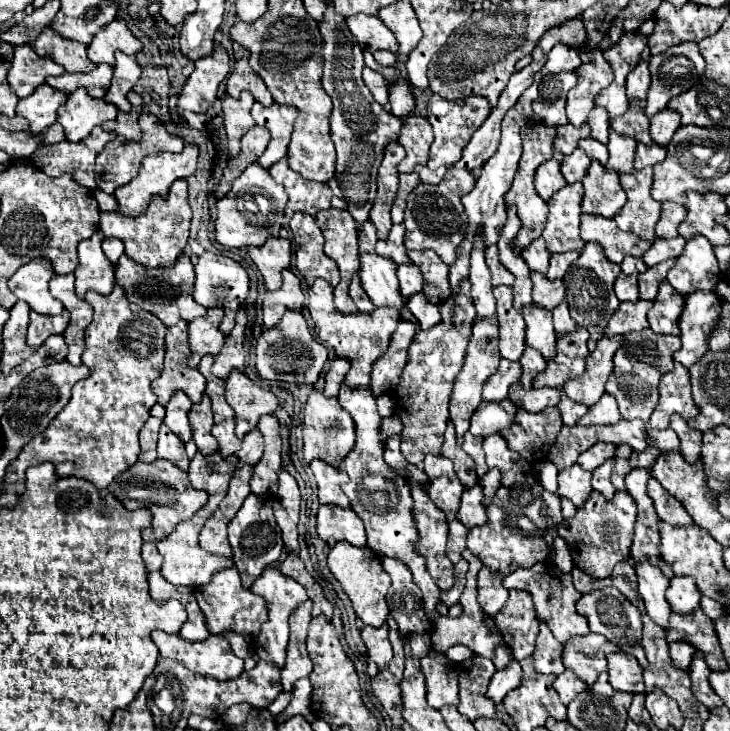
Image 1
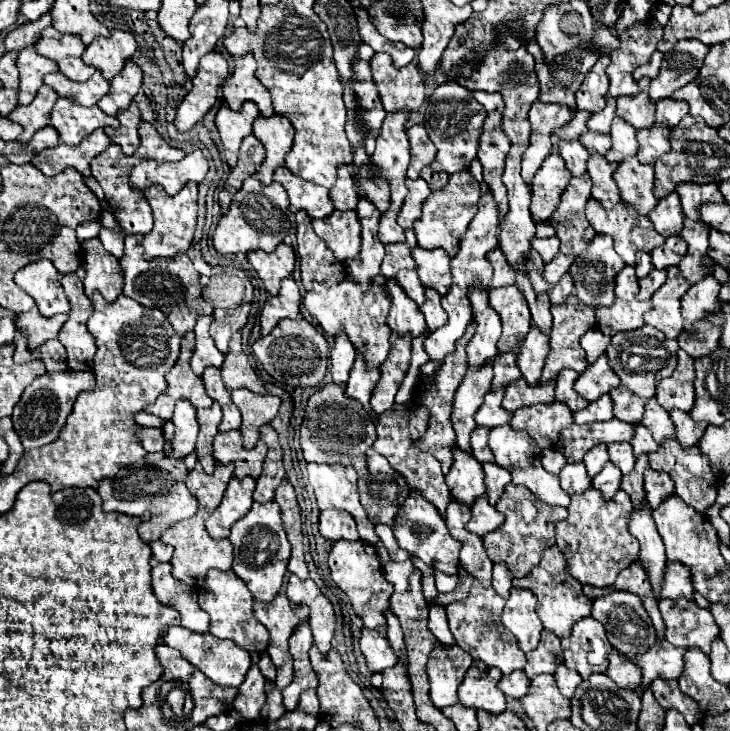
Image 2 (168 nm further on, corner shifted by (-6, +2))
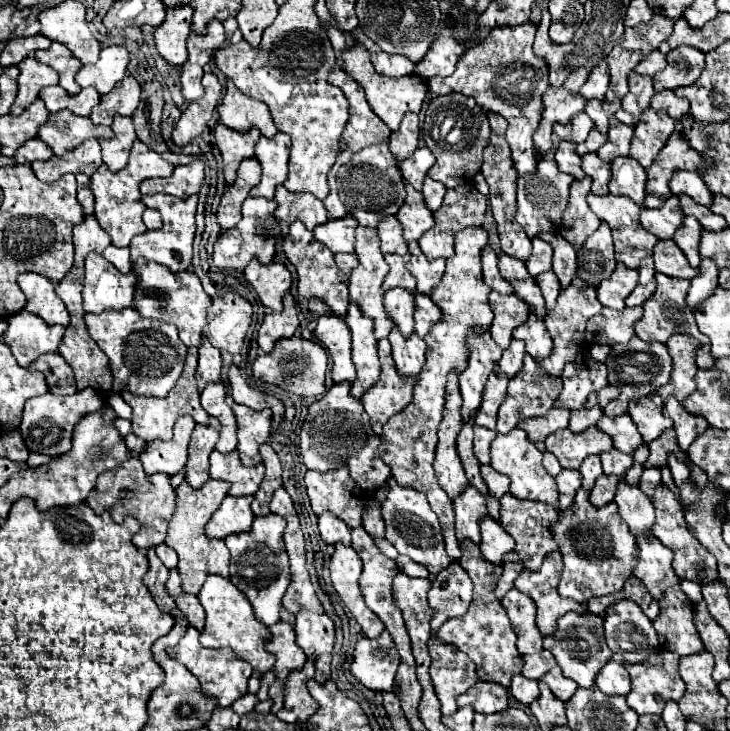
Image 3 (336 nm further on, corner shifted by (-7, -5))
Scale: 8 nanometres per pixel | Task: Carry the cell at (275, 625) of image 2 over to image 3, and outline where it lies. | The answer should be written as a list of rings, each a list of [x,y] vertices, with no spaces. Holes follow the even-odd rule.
[[[280,621],[280,623],[272,625],[270,631],[272,631],[272,641],[268,641],[266,647],[276,657],[276,663],[274,663],[276,681],[270,685],[268,697],[272,699],[272,713],[278,713],[284,707],[284,695],[282,693],[284,693],[284,687],[286,687],[286,681],[288,681],[288,675],[292,671],[302,669],[302,665],[306,663],[306,655],[296,645],[292,625]]]

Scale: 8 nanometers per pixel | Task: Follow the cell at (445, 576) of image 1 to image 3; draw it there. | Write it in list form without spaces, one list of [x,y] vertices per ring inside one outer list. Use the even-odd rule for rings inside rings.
[[[390,475],[384,485],[388,487],[386,499],[382,501],[382,519],[386,523],[386,539],[398,549],[400,555],[410,557],[412,561],[424,565],[432,575],[438,575],[442,569],[446,569],[452,559],[444,551],[444,537],[440,531],[438,517],[430,509],[426,495],[418,493],[410,487],[402,487],[396,483],[396,479]]]

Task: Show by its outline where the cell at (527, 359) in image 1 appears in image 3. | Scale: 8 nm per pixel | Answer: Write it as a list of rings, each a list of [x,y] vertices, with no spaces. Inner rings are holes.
[[[530,311],[528,321],[522,323],[522,327],[514,329],[514,339],[522,339],[526,343],[526,353],[530,353],[534,359],[548,357],[552,351],[552,339],[546,331],[546,325],[542,319]]]

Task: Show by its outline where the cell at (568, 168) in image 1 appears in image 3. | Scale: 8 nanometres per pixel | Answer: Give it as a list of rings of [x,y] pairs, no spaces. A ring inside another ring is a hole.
[[[560,141],[558,149],[556,149],[556,163],[558,163],[560,171],[570,173],[576,179],[584,179],[584,171],[580,167],[580,155],[576,153],[576,143]]]

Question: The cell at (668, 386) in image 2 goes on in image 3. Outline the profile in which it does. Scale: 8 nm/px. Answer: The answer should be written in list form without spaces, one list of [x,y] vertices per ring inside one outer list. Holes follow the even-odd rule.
[[[674,335],[674,339],[666,341],[666,347],[672,357],[672,375],[670,375],[670,383],[658,389],[658,395],[662,399],[674,395],[678,401],[684,401],[696,389],[694,375],[698,367],[694,363],[694,355],[696,349],[702,347],[702,343],[690,335]]]

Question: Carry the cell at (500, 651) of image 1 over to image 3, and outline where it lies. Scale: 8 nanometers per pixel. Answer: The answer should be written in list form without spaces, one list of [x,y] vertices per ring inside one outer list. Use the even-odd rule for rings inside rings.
[[[470,541],[462,543],[460,547],[462,547],[460,565],[464,567],[464,571],[470,575],[470,579],[474,583],[474,599],[470,603],[468,613],[446,621],[442,625],[442,629],[436,633],[436,637],[460,647],[474,661],[476,675],[480,681],[494,681],[508,689],[510,679],[522,671],[522,657],[516,649],[516,635],[510,625],[510,619],[508,619],[504,607],[500,605],[498,597],[494,595],[494,587],[496,587],[498,579],[502,577],[502,567],[496,567],[490,561],[482,559],[480,549]]]

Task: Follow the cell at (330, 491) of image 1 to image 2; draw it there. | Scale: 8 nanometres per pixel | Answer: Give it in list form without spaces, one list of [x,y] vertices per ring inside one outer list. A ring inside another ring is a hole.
[[[307,464],[307,472],[319,510],[337,508],[349,512],[357,522],[359,536],[369,544],[377,544],[379,536],[375,534],[375,526],[369,524],[367,512],[359,504],[355,468],[341,464]]]

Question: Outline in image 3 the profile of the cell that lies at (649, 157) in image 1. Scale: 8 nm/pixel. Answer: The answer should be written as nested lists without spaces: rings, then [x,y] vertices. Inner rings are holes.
[[[648,107],[642,111],[638,125],[634,127],[630,157],[636,159],[642,167],[648,167],[658,151],[666,145],[668,137],[674,133],[676,121],[666,115],[666,111],[654,111]]]

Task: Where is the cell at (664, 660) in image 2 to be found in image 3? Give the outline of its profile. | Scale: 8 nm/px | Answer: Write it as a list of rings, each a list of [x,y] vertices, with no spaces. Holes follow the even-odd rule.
[[[656,651],[644,663],[638,663],[638,665],[626,663],[624,667],[628,669],[628,673],[632,677],[632,689],[626,695],[628,707],[632,707],[638,715],[646,715],[646,713],[662,715],[664,703],[682,699],[684,683],[682,683],[680,675],[678,675],[678,661],[680,661],[680,655],[674,653],[674,651]]]

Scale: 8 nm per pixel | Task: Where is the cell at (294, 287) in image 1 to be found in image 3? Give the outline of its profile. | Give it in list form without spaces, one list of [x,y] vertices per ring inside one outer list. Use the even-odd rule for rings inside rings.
[[[290,293],[284,295],[284,311],[282,313],[270,313],[264,317],[262,327],[258,331],[258,345],[264,353],[274,349],[274,343],[280,339],[294,337],[298,331],[298,311],[296,301]]]

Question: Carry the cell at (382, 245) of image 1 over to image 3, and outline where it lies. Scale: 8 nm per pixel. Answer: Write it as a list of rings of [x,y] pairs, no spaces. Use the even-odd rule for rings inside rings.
[[[386,255],[386,263],[390,265],[390,271],[388,271],[388,275],[386,275],[384,283],[382,283],[382,289],[388,291],[388,289],[394,289],[394,287],[400,287],[400,289],[414,291],[416,279],[406,269],[404,257],[400,257],[400,255]]]

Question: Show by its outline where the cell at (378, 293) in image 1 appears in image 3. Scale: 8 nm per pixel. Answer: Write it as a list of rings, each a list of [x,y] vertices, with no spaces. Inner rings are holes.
[[[392,329],[390,335],[390,345],[392,345],[392,357],[394,357],[394,365],[398,369],[398,373],[402,375],[402,379],[414,379],[418,381],[418,375],[424,367],[424,353],[426,353],[426,343],[424,339],[420,339],[416,333],[410,335],[410,339],[404,339],[400,335],[400,331]]]

